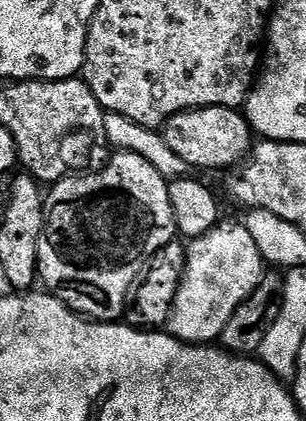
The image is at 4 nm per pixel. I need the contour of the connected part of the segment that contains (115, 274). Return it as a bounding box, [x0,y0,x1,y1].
[38,152,176,322]

